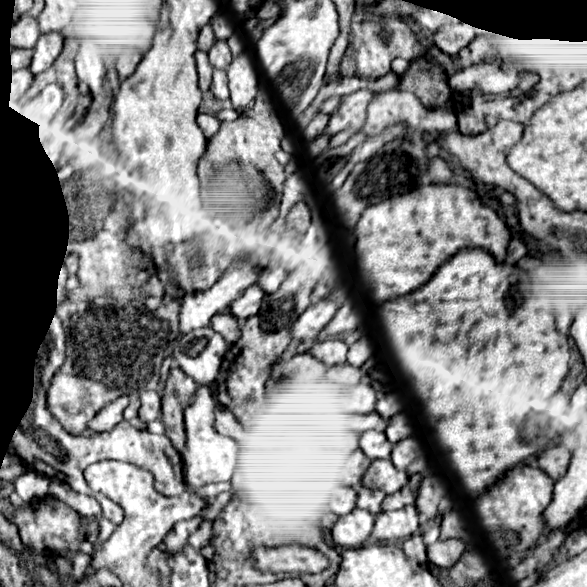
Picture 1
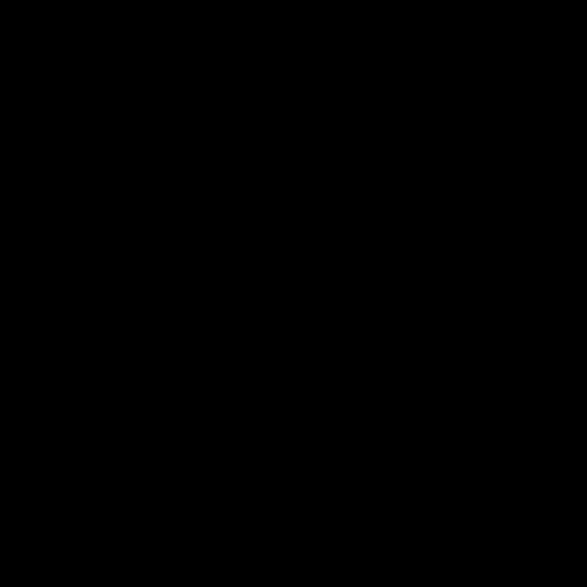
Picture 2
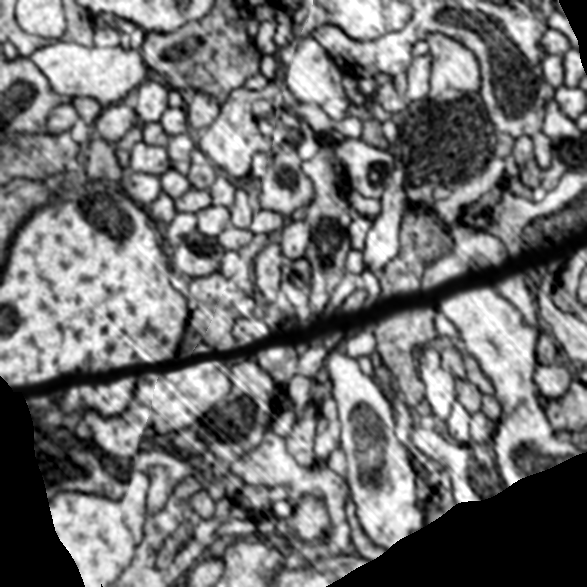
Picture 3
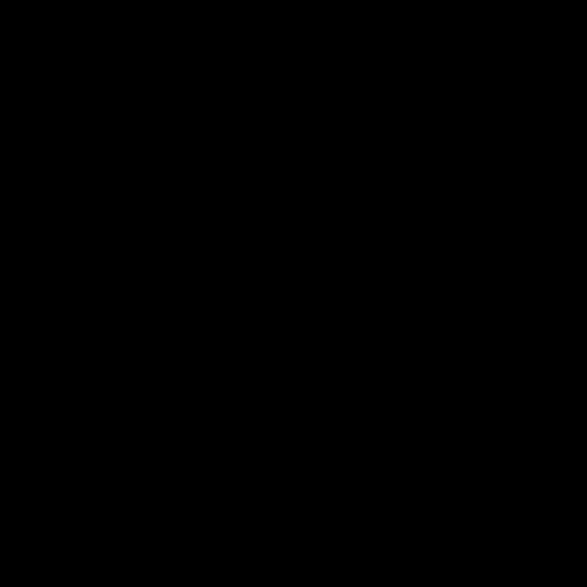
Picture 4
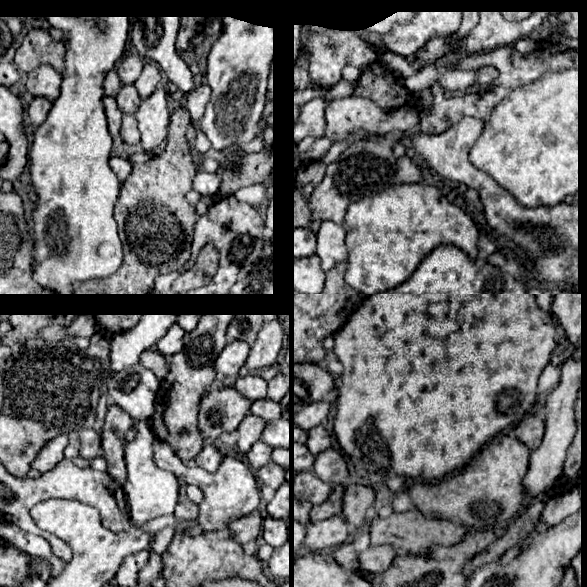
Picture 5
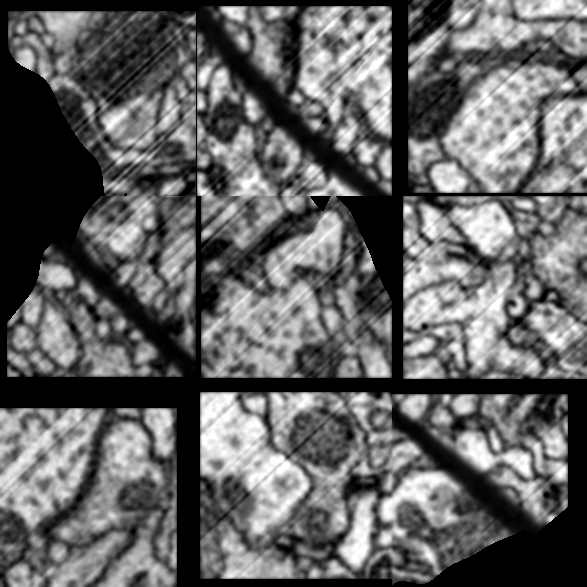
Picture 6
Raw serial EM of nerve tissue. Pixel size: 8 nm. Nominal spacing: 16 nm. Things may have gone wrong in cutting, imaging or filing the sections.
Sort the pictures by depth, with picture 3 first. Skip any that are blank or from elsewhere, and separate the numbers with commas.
3, 5, 1, 6

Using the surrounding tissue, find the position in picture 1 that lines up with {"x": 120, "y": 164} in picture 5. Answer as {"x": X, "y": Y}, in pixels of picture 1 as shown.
{"x": 208, "y": 120}

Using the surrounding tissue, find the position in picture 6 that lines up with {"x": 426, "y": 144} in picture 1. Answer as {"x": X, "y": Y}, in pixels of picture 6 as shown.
{"x": 439, "y": 63}

